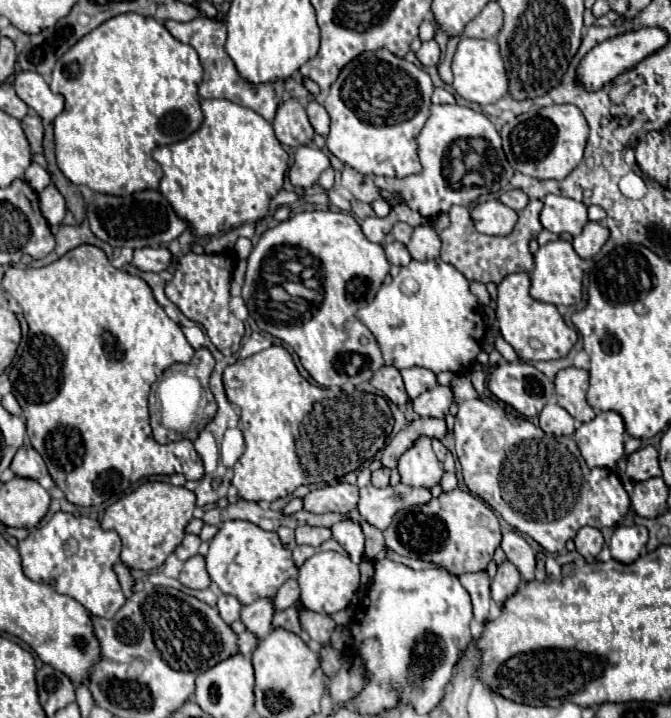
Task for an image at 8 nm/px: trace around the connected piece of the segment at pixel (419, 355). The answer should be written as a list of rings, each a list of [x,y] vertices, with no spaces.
[[[440,257],[430,261],[410,261],[406,267],[400,267],[400,273],[392,279],[392,283],[384,283],[376,293],[374,301],[356,311],[356,317],[372,331],[376,337],[384,363],[396,369],[406,367],[424,367],[432,373],[450,371],[454,375],[470,373],[476,363],[478,353],[482,351],[480,343],[486,335],[484,319],[478,311],[478,301],[468,287],[468,279],[450,263],[444,263]]]

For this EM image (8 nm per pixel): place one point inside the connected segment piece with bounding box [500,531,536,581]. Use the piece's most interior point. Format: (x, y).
(519, 553)

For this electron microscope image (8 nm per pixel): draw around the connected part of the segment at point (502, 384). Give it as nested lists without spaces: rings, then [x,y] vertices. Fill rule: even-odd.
[[[530,363],[496,365],[488,387],[500,401],[512,405],[524,417],[538,417],[554,391],[546,375]]]

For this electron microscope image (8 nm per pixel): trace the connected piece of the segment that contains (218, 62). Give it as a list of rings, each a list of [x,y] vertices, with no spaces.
[[[198,17],[192,19],[188,23],[178,23],[178,21],[166,21],[164,27],[172,33],[172,37],[176,37],[182,43],[188,43],[196,49],[200,63],[204,67],[204,77],[202,83],[198,85],[198,95],[202,99],[228,99],[236,105],[248,107],[252,111],[256,111],[258,115],[262,115],[266,121],[272,121],[276,115],[278,105],[284,99],[284,83],[282,81],[274,81],[274,83],[262,83],[262,85],[252,85],[246,83],[238,77],[236,67],[232,63],[232,59],[228,59],[228,53],[224,51],[224,43],[226,43],[226,31],[224,31],[224,23],[218,19],[208,19],[208,17]]]

